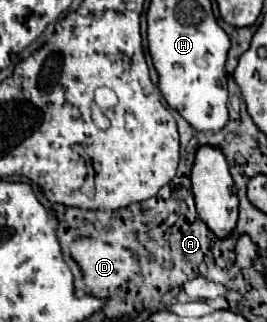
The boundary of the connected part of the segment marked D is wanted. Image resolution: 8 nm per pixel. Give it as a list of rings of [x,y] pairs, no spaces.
[[[92,237],[78,239],[70,253],[80,265],[88,289],[116,289],[138,269],[138,261],[130,249],[114,247]]]

